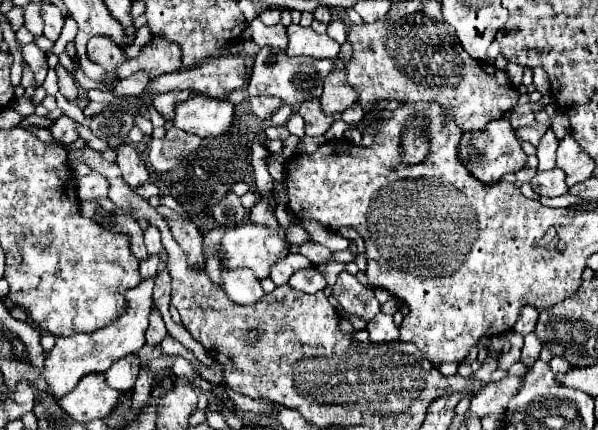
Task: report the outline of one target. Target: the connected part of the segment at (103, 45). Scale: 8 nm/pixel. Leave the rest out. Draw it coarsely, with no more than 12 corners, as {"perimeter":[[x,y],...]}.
{"perimeter":[[110,38],[88,40],[88,58],[116,82],[114,68],[124,62],[124,50]]}

